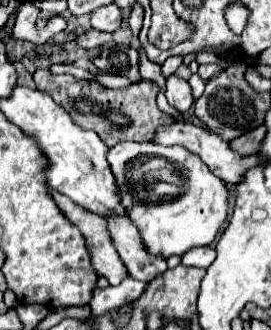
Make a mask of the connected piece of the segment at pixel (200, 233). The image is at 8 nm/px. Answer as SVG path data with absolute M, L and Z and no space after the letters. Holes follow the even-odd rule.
M118 142L108 150L108 162L120 190L120 204L126 208L128 218L138 228L142 244L150 254L160 258L182 256L192 246L208 246L216 238L228 214L228 190L226 184L216 178L198 156L194 156L182 146L158 146L152 142ZM136 156L164 156L168 158L168 162L178 164L178 172L182 172L184 178L182 192L172 198L166 196L158 202L142 200L142 196L132 196L134 176L128 174L128 164Z

